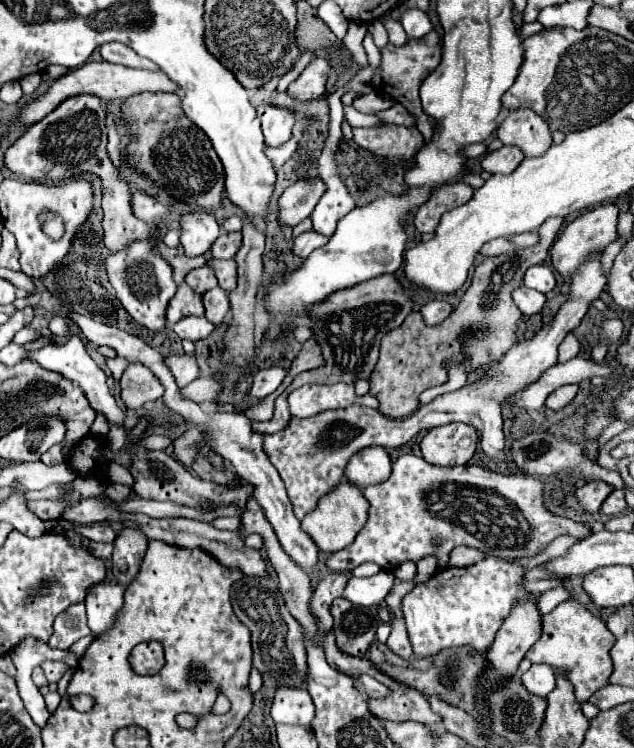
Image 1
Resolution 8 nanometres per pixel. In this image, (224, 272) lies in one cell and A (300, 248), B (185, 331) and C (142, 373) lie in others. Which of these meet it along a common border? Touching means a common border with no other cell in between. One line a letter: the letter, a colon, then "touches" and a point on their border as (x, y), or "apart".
A: apart
B: apart
C: apart

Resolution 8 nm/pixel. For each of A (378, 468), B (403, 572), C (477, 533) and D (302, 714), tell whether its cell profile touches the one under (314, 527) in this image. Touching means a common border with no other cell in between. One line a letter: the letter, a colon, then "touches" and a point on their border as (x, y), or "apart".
A: touches (352, 483)
B: apart
C: touches (362, 527)
D: apart

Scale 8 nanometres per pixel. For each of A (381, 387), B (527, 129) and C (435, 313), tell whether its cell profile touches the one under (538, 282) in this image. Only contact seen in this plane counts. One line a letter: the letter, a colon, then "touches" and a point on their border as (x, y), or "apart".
A: touches (528, 269)
B: apart
C: apart

